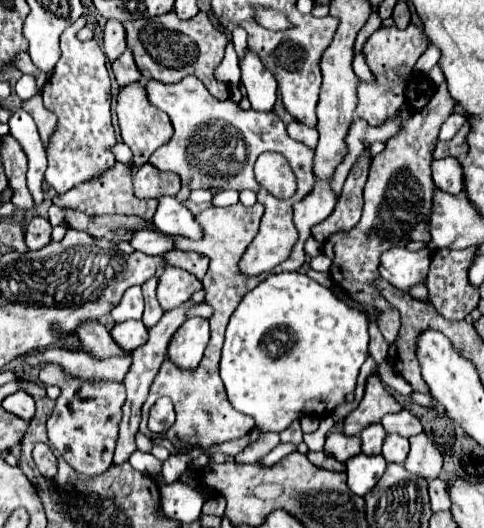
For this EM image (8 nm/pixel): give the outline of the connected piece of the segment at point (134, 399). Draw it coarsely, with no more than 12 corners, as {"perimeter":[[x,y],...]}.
{"perimeter":[[193,302],[169,312],[133,352],[113,464],[137,450],[141,406]]}

